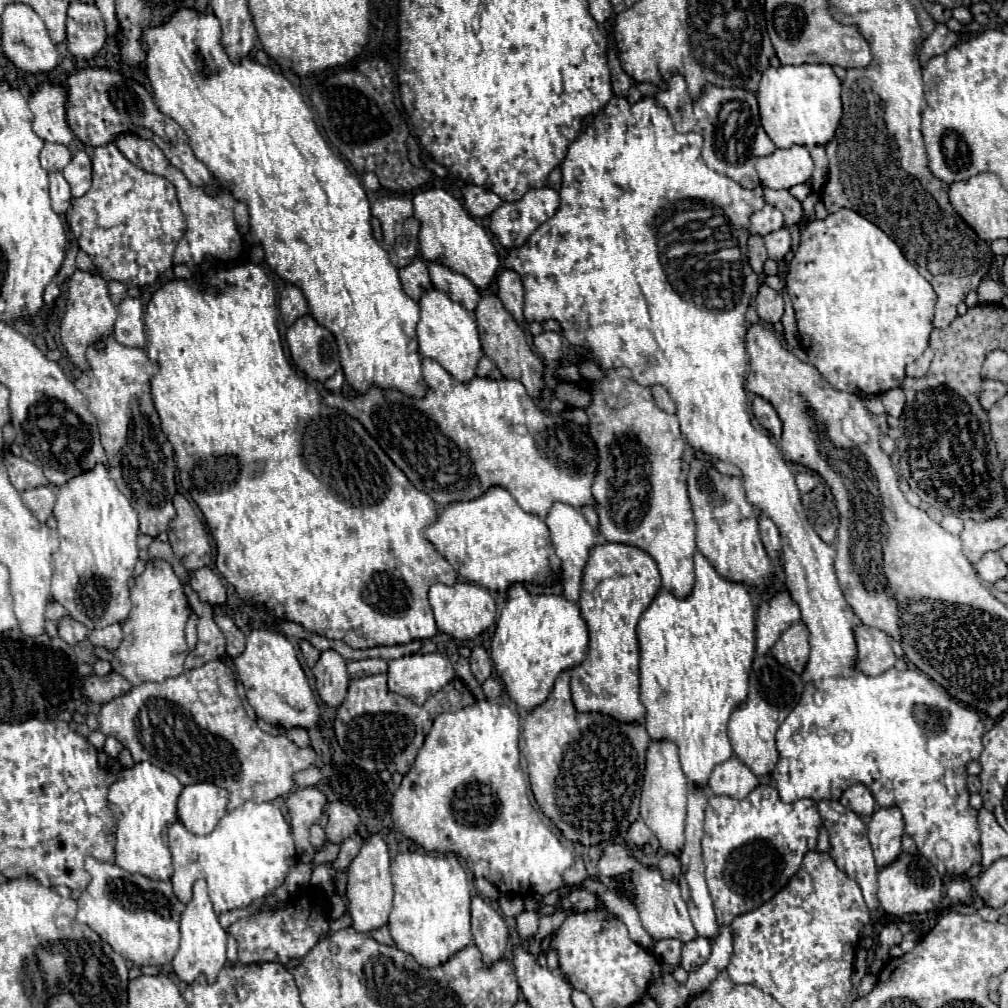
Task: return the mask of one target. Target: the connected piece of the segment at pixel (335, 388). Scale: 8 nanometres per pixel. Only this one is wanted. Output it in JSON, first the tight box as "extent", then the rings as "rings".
{"extent":[324,370,344,394],"rings":[[[338,370],[332,378],[328,378],[328,380],[324,382],[324,386],[326,386],[326,390],[330,390],[330,392],[338,394],[338,392],[342,390],[342,386],[344,386],[344,372],[342,372],[342,370]]]}

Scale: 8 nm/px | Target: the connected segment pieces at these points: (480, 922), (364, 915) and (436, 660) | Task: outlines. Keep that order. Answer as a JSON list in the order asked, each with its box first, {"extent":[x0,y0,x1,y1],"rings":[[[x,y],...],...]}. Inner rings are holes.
[{"extent":[472,898,508,966],"rings":[[[472,898],[472,934],[484,966],[492,966],[504,958],[508,948],[508,928],[504,918],[482,898]]]},{"extent":[348,834,392,932],"rings":[[[368,834],[362,840],[362,848],[358,856],[348,866],[348,910],[352,916],[352,928],[358,932],[370,932],[372,928],[380,928],[388,922],[388,914],[392,908],[392,882],[390,882],[390,858],[388,846],[380,834]]]},{"extent":[388,652,452,706],"rings":[[[438,652],[424,656],[402,656],[388,662],[388,688],[418,706],[452,678],[452,662]]]}]

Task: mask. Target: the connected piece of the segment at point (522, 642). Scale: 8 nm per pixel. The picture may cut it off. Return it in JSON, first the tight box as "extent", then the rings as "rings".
{"extent":[490,584,588,710],"rings":[[[520,584],[508,590],[508,602],[496,622],[490,656],[508,696],[524,710],[546,702],[560,672],[578,666],[588,652],[588,628],[576,602],[562,596],[532,596]]]}

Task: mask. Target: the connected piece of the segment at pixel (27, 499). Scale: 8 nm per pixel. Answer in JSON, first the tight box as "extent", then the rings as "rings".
{"extent":[22,486,56,522],"rings":[[[42,486],[42,488],[32,488],[32,490],[22,492],[22,500],[40,522],[46,522],[48,516],[52,516],[56,496],[54,496],[52,488]]]}

